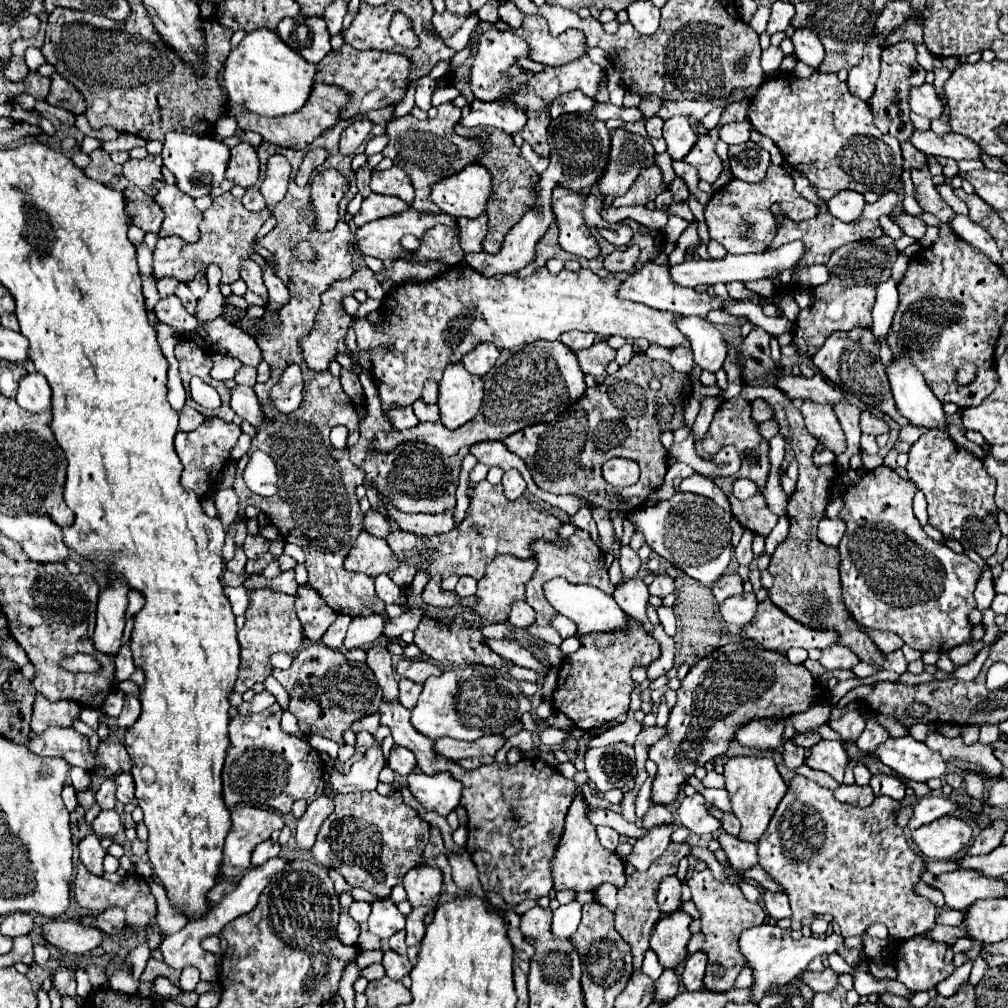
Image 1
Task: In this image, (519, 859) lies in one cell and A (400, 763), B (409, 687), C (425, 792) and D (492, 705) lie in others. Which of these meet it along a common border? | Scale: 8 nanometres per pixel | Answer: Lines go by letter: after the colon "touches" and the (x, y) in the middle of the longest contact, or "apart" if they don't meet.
A: touches (413, 753)
B: touches (404, 705)
C: touches (447, 773)
D: touches (417, 729)

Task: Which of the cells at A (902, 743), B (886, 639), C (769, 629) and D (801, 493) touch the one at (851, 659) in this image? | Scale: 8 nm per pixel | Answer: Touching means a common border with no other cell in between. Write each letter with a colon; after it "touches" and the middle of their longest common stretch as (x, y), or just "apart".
A: apart
B: apart
C: touches (830, 646)
D: touches (851, 650)

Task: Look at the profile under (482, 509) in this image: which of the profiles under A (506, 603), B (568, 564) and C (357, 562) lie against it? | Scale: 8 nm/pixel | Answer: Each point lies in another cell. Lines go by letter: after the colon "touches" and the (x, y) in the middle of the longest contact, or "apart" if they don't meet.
A: touches (503, 554)
B: touches (545, 541)
C: touches (394, 554)

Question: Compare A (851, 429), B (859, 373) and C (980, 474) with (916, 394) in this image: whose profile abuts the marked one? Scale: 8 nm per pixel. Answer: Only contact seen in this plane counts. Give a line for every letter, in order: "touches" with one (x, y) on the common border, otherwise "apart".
A: apart
B: touches (893, 398)
C: touches (935, 430)

